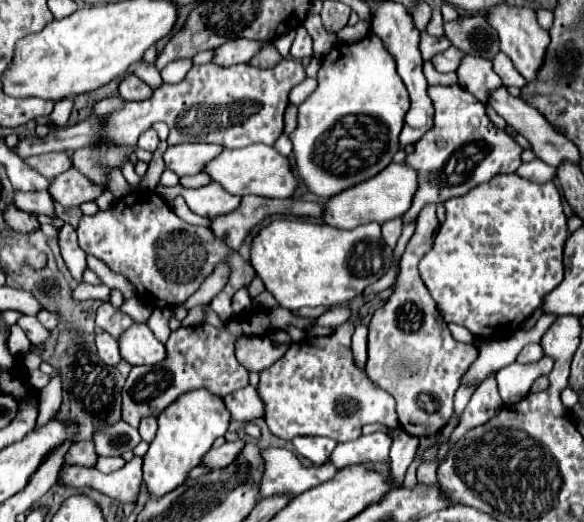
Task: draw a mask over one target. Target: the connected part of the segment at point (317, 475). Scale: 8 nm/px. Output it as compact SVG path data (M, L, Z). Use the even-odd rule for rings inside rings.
M266 448L262 450L264 474L260 478L260 498L286 494L298 496L322 482L334 478L338 468L330 462L322 466L302 466L302 462L284 448Z

